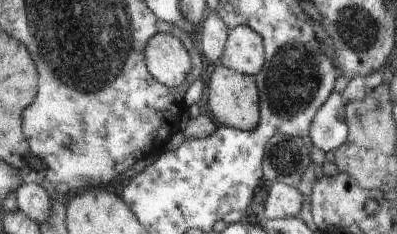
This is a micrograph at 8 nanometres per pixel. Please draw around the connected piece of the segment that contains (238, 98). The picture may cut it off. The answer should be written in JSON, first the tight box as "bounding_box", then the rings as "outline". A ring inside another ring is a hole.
{"bounding_box":[208,66,260,132],"outline":[[[217,66],[210,76],[208,104],[218,125],[233,127],[236,132],[255,130],[259,122],[260,91],[256,78]]]}

